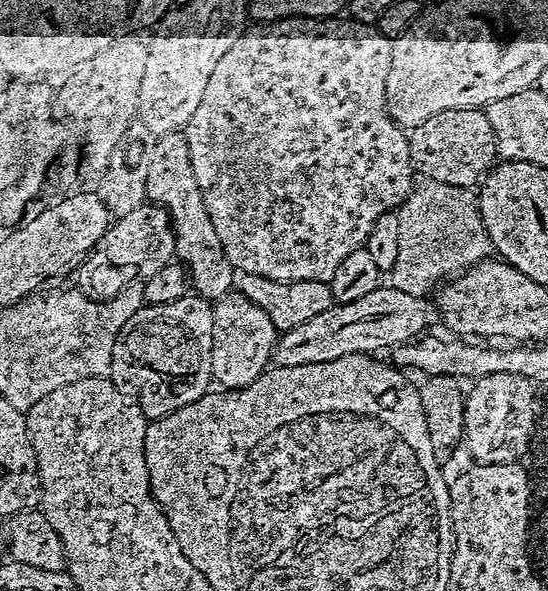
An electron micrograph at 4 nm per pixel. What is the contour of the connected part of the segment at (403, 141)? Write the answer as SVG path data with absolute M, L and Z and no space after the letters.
M335 16L332 18L279 18L276 22L258 24L255 27L255 30L253 28L243 30L236 40L236 44L232 44L232 48L228 48L228 52L224 52L224 57L216 64L216 69L213 70L212 76L208 79L208 85L204 87L200 105L196 108L196 112L192 112L192 120L188 120L188 124L184 128L184 133L188 140L188 156L192 156L192 172L196 172L196 184L200 184L200 192L204 196L204 208L208 208L208 216L212 216L212 225L216 228L216 236L220 236L220 244L224 248L224 252L235 271L254 276L268 276L268 280L280 280L281 282L299 282L300 280L331 282L336 276L336 268L340 268L340 264L344 264L344 256L348 256L348 252L356 252L363 249L368 236L372 232L372 228L376 224L376 220L380 220L380 216L397 211L398 207L402 205L402 201L408 197L410 191L416 185L416 171L410 155L410 139L407 131L403 127L398 126L396 120L392 120L392 116L388 112L388 104L386 103L388 68L392 68L391 39L383 36L373 25L353 21L346 16Z

